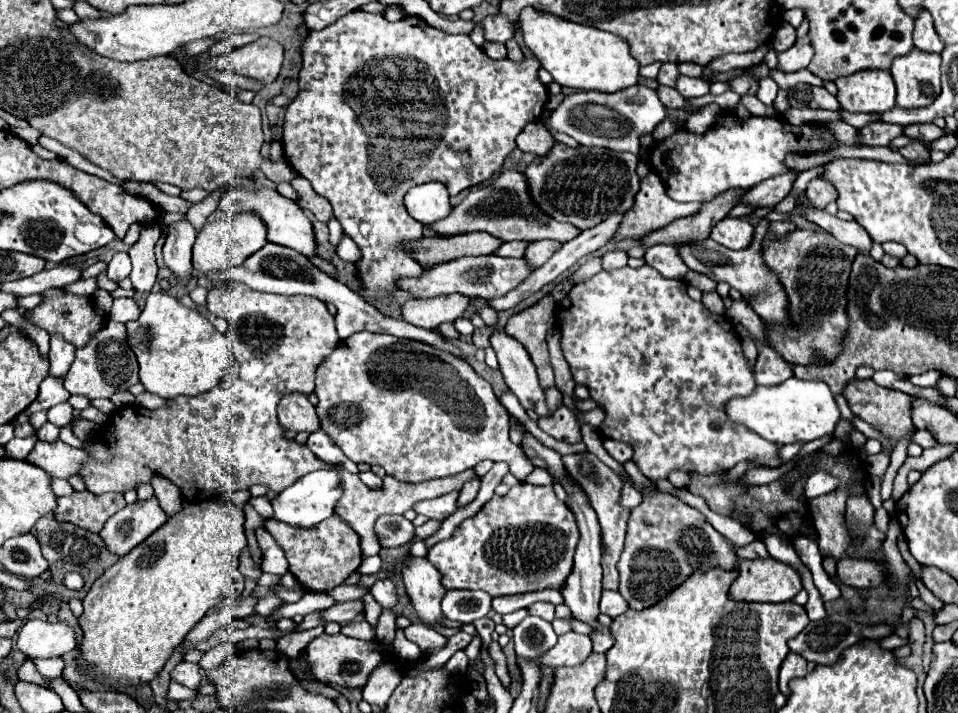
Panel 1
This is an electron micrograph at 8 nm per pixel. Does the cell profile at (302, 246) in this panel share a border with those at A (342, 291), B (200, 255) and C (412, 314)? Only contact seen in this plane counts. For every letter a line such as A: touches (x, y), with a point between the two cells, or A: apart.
A: touches (289, 247)
B: touches (259, 221)
C: apart

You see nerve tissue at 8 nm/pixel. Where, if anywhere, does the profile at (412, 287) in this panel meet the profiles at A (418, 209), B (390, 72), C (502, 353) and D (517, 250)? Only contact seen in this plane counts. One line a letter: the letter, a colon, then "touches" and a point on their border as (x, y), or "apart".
A: apart
B: touches (407, 276)
C: apart
D: touches (507, 257)

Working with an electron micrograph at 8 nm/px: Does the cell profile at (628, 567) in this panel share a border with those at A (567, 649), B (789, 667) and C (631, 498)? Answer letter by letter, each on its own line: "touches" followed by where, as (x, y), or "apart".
A: apart
B: apart
C: touches (640, 502)

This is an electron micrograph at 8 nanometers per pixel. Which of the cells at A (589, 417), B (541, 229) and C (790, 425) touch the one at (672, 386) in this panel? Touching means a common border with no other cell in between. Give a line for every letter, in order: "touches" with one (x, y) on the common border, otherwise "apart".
A: touches (603, 415)
B: apart
C: touches (744, 424)

